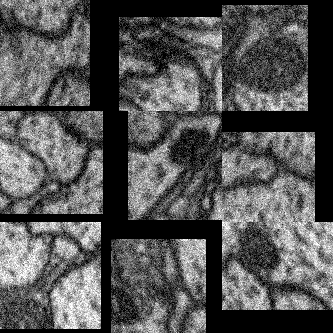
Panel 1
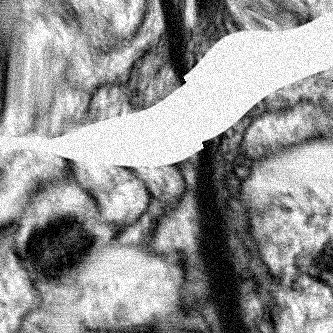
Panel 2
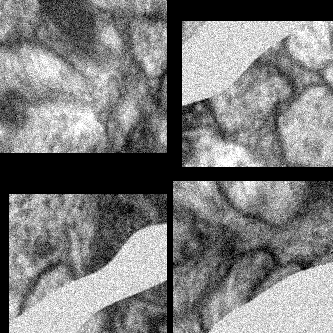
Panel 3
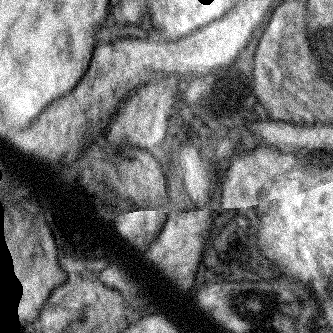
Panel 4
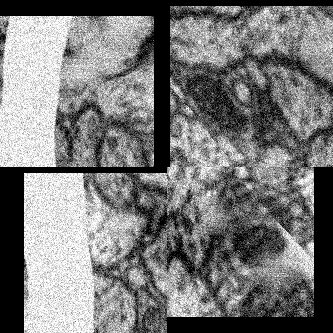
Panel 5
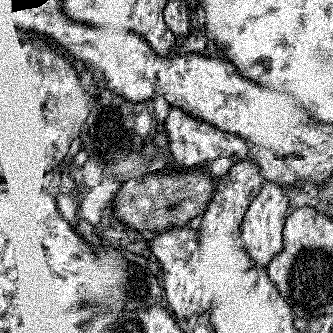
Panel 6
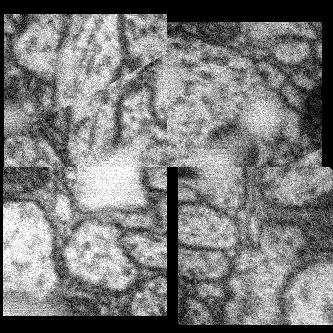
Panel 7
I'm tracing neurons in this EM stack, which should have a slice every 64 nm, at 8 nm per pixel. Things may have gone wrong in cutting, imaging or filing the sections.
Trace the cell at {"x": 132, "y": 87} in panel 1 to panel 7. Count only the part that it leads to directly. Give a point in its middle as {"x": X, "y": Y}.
{"x": 35, "y": 47}

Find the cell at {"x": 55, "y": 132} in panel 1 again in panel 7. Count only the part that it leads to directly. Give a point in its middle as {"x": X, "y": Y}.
{"x": 202, "y": 265}

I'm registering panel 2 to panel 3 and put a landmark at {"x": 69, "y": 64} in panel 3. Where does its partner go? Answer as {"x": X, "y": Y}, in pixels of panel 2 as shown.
{"x": 250, "y": 123}

